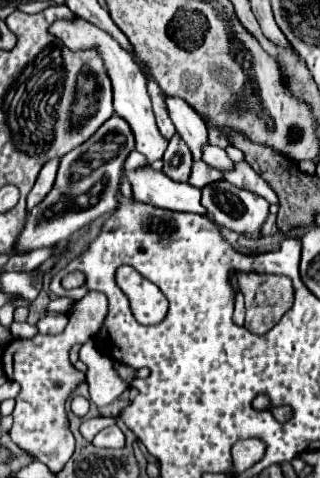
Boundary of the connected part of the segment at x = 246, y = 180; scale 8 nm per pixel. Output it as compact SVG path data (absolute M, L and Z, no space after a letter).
M243 161L243 163L235 163L235 171L231 173L223 173L223 177L229 181L229 183L235 183L235 187L243 187L247 191L255 191L255 195L263 195L263 199L267 199L269 203L279 203L275 191L261 179L259 173L253 171L253 167Z

